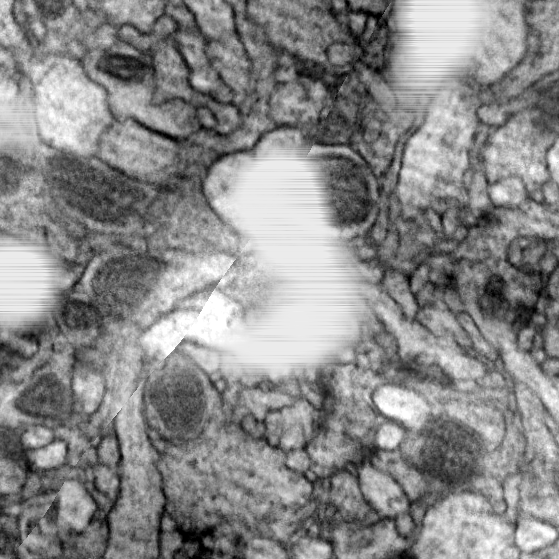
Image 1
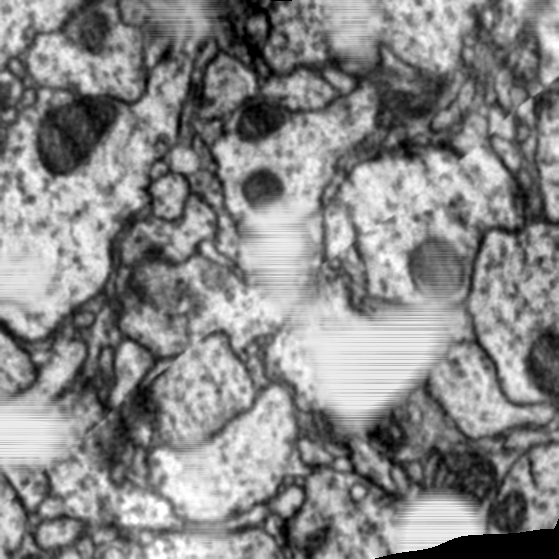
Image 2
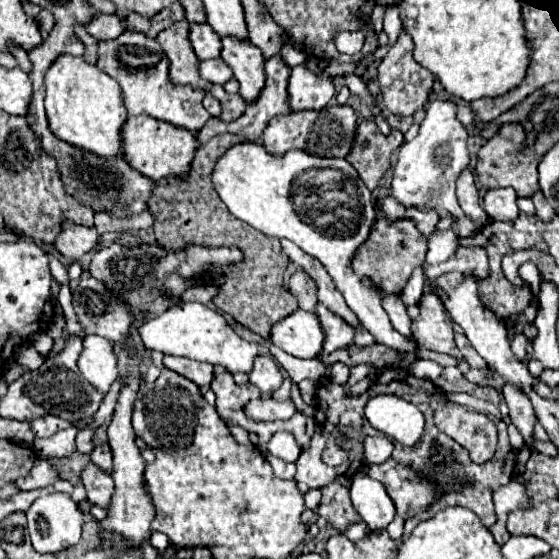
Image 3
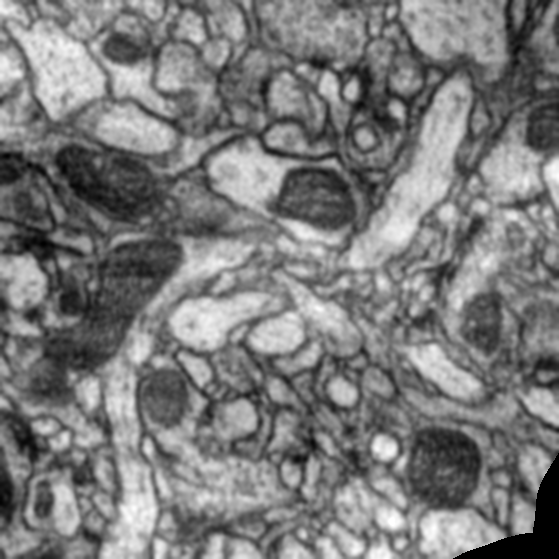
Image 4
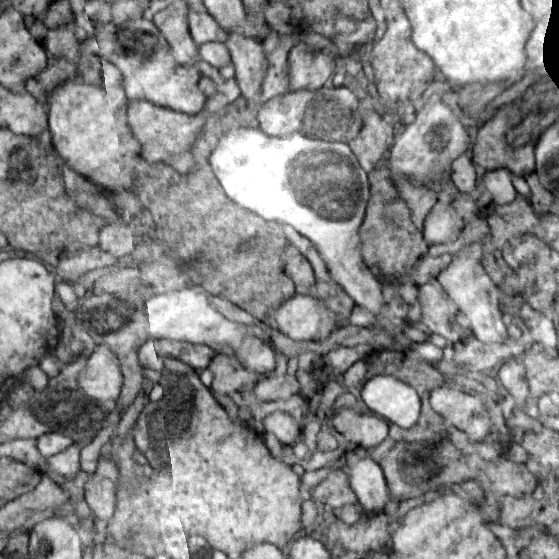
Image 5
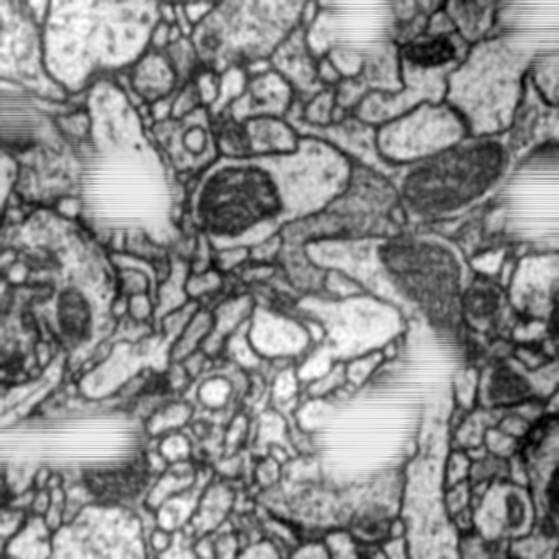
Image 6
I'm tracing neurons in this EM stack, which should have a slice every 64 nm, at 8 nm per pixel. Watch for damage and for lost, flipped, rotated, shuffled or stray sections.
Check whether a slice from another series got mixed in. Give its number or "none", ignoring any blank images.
2

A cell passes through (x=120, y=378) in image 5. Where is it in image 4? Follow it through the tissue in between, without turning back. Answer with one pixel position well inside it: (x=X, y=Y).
(x=87, y=392)

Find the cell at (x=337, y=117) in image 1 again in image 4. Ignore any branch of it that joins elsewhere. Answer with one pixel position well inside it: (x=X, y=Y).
(x=288, y=139)

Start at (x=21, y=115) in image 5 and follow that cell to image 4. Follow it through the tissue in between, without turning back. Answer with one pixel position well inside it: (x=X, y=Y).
(x=4, y=67)

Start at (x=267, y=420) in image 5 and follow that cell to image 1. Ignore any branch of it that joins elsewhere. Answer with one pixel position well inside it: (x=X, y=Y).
(x=293, y=438)

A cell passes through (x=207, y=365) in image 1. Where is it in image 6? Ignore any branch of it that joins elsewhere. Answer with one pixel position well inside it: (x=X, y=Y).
(x=358, y=371)

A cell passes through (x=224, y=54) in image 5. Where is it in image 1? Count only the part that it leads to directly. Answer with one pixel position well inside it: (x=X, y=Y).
(x=204, y=80)

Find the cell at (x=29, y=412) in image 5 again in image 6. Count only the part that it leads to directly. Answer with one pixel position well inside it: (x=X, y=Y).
(x=508, y=383)

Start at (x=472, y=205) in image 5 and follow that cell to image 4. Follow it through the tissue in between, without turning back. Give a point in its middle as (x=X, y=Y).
(x=392, y=229)

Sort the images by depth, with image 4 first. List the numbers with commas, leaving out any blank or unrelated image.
4, 6, 1, 3, 5

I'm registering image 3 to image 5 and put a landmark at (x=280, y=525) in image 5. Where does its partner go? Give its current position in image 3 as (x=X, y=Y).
(x=284, y=543)

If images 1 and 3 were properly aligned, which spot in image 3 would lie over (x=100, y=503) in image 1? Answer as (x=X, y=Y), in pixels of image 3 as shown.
(x=92, y=515)

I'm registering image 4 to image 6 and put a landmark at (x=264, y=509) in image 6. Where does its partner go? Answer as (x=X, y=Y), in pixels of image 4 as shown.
(x=294, y=509)

